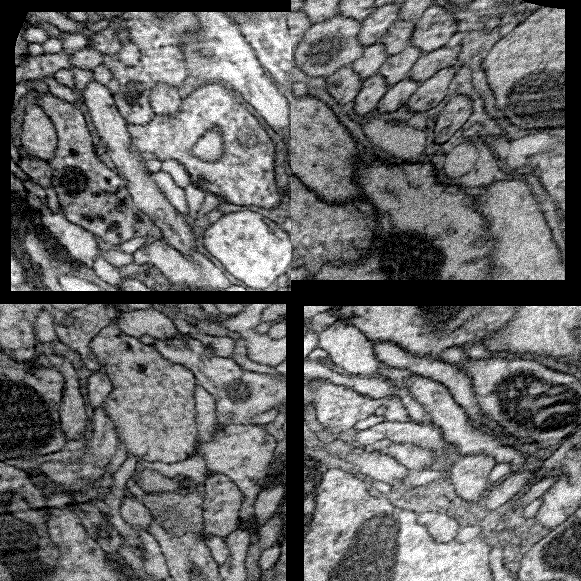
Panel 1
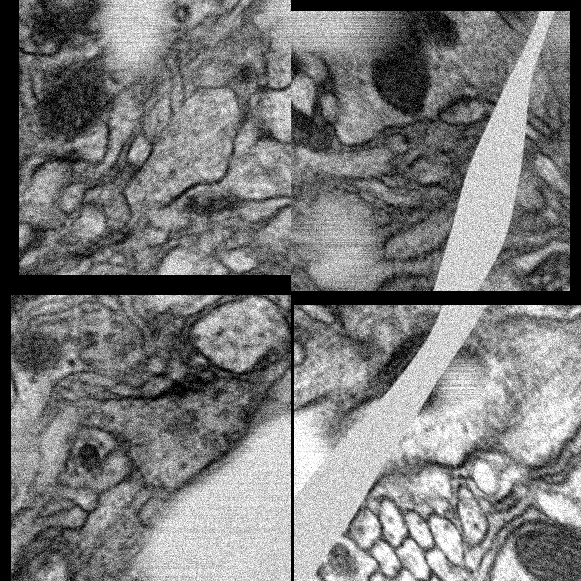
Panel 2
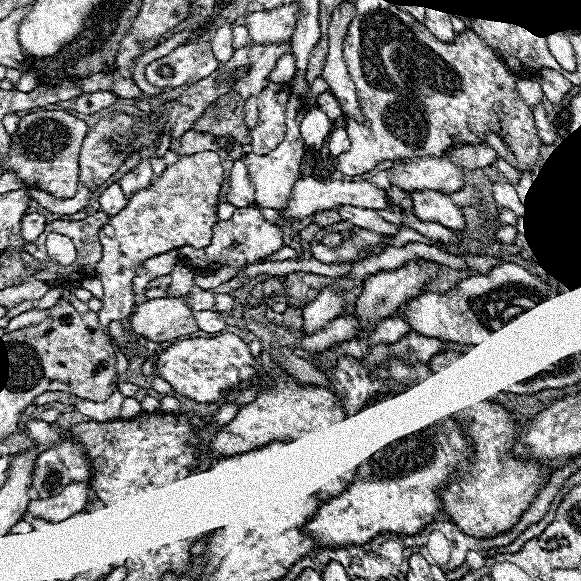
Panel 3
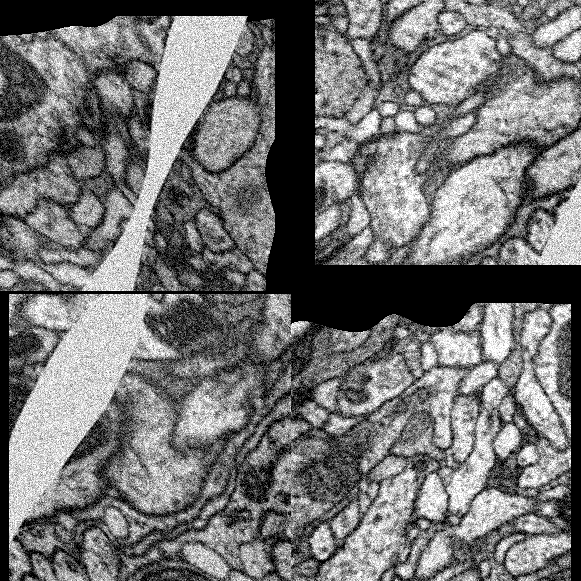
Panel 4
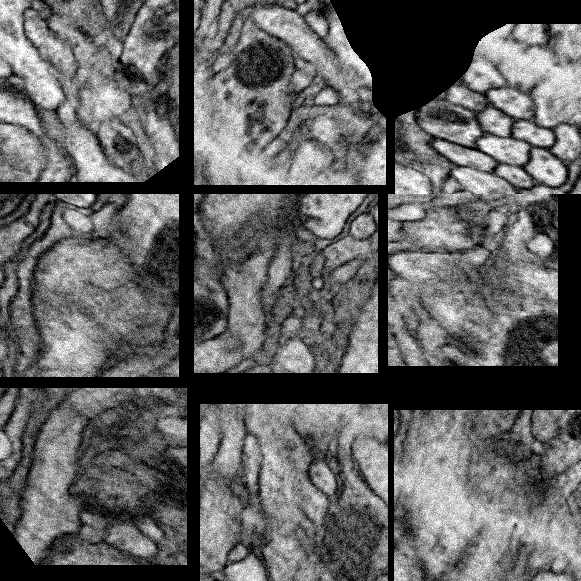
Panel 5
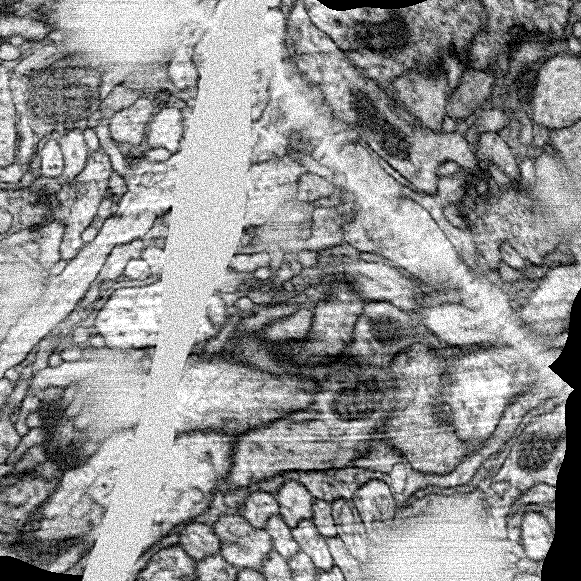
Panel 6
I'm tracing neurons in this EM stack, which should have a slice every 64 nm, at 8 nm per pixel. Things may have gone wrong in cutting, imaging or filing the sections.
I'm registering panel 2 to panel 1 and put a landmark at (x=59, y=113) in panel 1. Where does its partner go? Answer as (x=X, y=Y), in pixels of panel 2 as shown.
(x=15, y=419)

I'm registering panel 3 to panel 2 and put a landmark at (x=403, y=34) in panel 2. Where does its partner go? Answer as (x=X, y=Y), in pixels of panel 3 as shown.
(x=416, y=80)

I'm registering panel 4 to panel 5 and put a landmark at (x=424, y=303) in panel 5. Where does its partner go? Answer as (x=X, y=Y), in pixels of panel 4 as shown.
(x=78, y=191)

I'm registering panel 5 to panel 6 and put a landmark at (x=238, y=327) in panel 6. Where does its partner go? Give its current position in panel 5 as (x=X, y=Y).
(x=291, y=229)

